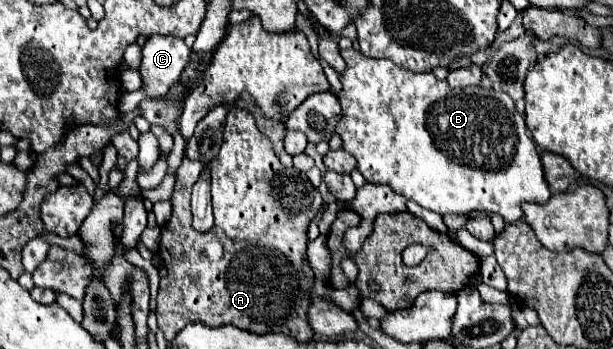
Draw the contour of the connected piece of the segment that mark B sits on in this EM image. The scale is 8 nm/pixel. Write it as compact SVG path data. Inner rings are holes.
M340 50L344 62L346 62L346 70L340 76L342 82L342 92L340 92L340 104L342 104L342 118L336 126L336 132L340 134L340 138L344 140L344 150L350 152L356 162L358 162L358 170L362 172L362 176L370 182L370 184L386 184L390 186L396 194L402 194L406 200L414 200L420 206L446 216L446 214L464 214L470 216L476 210L484 210L484 212L494 212L500 214L504 218L506 224L514 224L518 220L522 220L524 212L522 212L522 204L524 202L534 202L534 204L546 204L552 196L544 170L542 170L542 162L540 162L540 154L536 150L536 144L532 142L532 138L528 138L526 134L526 122L524 116L514 112L514 102L508 94L496 92L492 88L466 88L466 90L454 90L448 86L446 80L436 80L436 76L432 72L424 72L424 74L414 74L414 72L406 72L400 66L396 66L390 60L370 60L366 58L362 52L356 50Z

